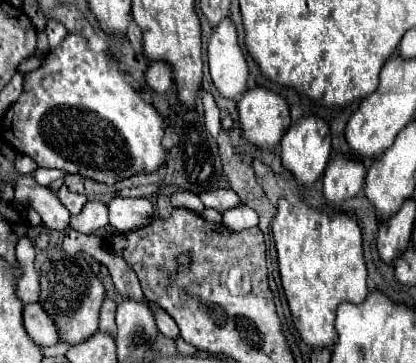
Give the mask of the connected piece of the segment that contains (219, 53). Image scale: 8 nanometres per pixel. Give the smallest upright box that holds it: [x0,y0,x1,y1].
[209,20,247,102]

